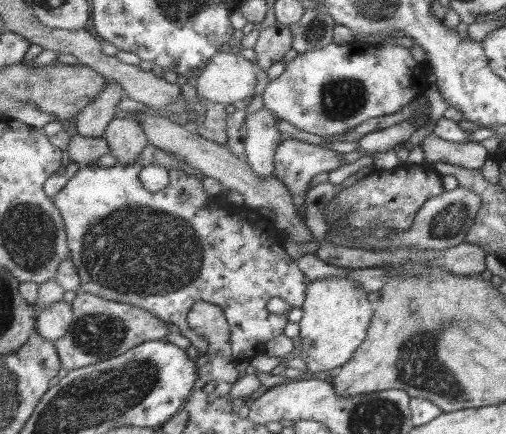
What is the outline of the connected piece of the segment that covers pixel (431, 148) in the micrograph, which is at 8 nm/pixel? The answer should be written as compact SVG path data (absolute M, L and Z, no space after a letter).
M431 133L419 144L424 160L429 163L444 162L473 170L481 169L488 152L483 143L473 141L451 142Z

